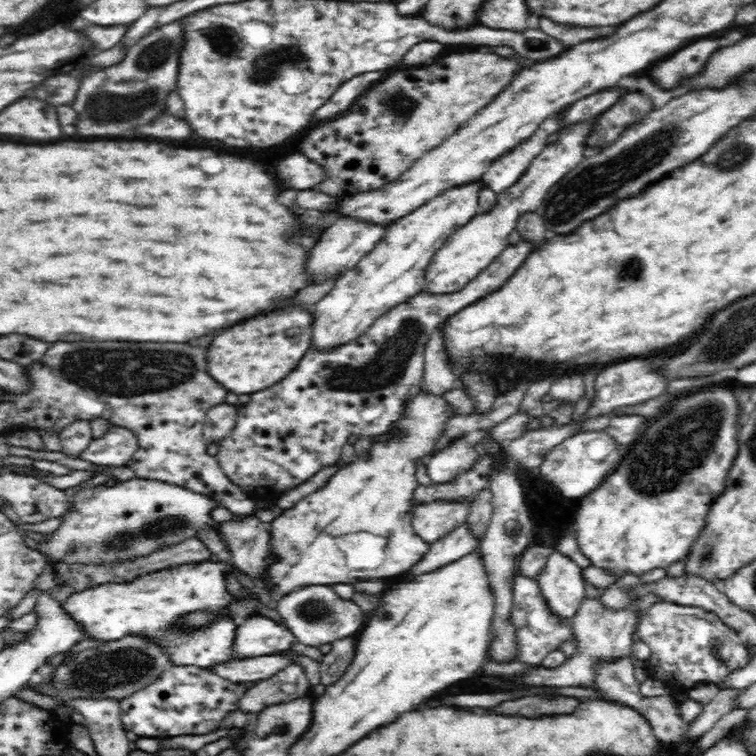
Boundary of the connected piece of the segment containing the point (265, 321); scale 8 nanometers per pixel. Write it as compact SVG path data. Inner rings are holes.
M298 308L254 318L216 334L206 348L206 374L236 394L258 392L280 382L308 350L310 316Z

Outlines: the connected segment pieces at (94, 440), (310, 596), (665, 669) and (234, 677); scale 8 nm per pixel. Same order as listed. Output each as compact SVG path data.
M112 425L101 437L92 437L74 456L94 466L124 466L139 446L127 428Z
M313 585L296 590L284 596L277 604L277 616L282 617L284 627L288 633L306 646L318 646L334 643L336 640L346 638L354 632L362 630L364 613L353 600L344 599L336 593L335 586Z
M662 602L657 603L640 620L639 632L641 640L651 648L651 659L646 664L654 666L656 678L669 686L691 689L700 686L700 680L706 680L710 684L722 684L728 678L730 668L747 666L751 660L747 644L736 635L736 632L716 615L700 607L676 607Z
M274 654L260 658L228 659L208 665L205 669L233 683L255 684L270 678L290 662L290 655Z

